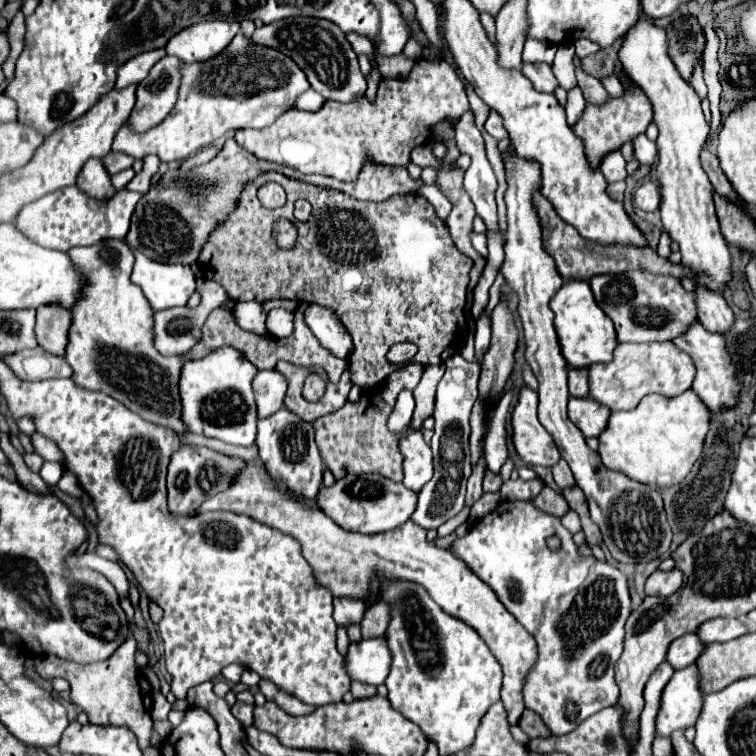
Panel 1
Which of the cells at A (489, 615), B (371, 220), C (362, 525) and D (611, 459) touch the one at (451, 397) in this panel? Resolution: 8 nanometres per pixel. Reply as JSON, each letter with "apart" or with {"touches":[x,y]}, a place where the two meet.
{"A":{"touches":[418,525]},"B":{"touches":[451,356]},"C":{"touches":[415,506]},"D":"apart"}

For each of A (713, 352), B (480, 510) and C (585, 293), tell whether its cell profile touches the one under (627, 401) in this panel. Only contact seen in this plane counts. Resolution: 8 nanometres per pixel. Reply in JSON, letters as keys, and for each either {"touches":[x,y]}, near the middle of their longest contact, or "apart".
{"A":{"touches":[689,357]},"B":"apart","C":{"touches":[605,362]}}

